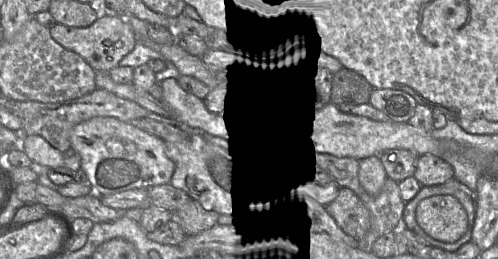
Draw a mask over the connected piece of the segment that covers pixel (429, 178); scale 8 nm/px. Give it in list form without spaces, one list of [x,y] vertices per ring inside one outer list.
[[[422,155],[415,160],[412,175],[421,187],[435,186],[446,183],[454,177],[452,166],[440,157]]]

